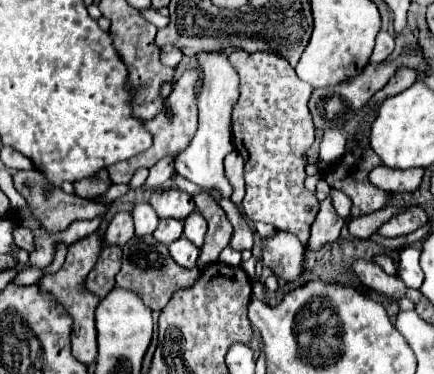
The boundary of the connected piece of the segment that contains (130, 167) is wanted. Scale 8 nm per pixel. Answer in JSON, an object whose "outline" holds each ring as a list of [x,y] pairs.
{"outline":[[[187,70],[179,78],[179,82],[175,84],[173,92],[169,94],[167,102],[165,102],[169,114],[159,114],[157,118],[145,122],[145,128],[153,134],[153,146],[149,150],[145,150],[143,154],[131,158],[129,162],[121,162],[121,164],[109,166],[107,170],[109,170],[111,182],[115,182],[115,184],[127,184],[133,178],[133,174],[135,174],[137,168],[151,168],[163,156],[173,154],[173,152],[181,152],[183,148],[189,146],[189,142],[191,142],[191,138],[193,138],[193,134],[197,130],[197,100],[195,100],[195,84],[197,84],[197,80],[199,80],[199,74],[195,70]]]}

